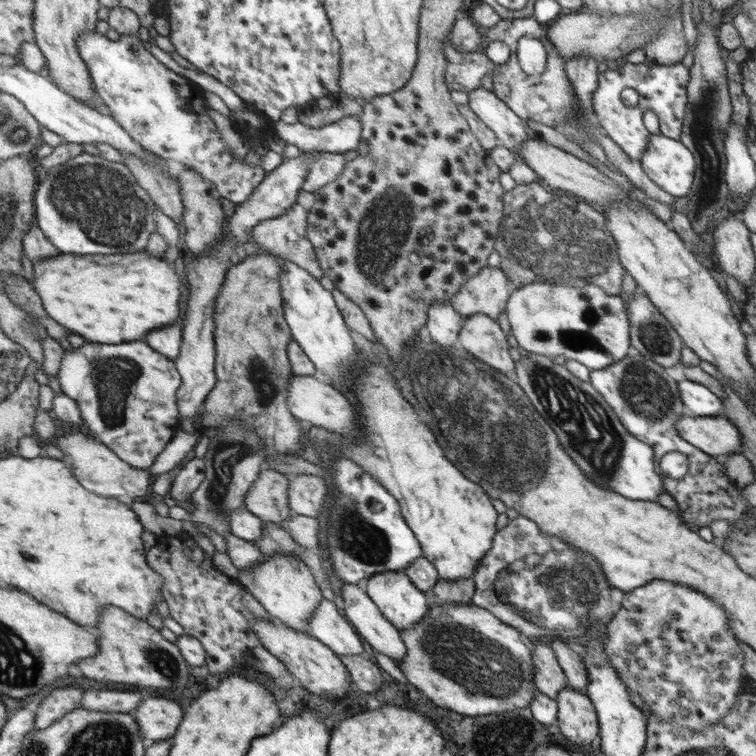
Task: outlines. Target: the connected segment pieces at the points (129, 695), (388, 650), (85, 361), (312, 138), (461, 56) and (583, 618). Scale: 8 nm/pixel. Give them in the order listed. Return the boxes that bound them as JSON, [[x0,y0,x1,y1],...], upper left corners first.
[[84,690,143,713],[342,583,406,664],[59,342,184,469],[273,116,361,154],[445,38,496,92],[470,515,614,641]]

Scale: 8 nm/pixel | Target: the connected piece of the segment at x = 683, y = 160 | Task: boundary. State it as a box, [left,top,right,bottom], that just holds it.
[639,133,696,196]

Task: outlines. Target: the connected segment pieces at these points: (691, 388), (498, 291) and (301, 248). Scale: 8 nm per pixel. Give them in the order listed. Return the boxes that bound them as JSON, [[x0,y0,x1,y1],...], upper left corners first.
[[680,379,725,417],[452,267,508,319],[252,203,325,280]]

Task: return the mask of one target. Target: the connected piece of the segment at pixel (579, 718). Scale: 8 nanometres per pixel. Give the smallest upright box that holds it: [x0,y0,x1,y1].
[557,687,598,746]

